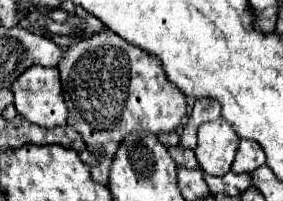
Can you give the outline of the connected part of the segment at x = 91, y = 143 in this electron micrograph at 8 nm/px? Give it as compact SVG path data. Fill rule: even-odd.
M106 27L100 33L96 33L94 37L82 39L82 41L66 47L62 51L62 61L58 63L58 69L60 69L60 77L62 77L62 95L64 95L64 101L66 101L66 107L68 107L68 125L74 127L82 135L88 151L98 151L98 153L94 153L96 157L114 155L116 149L118 149L118 145L120 145L120 141L126 135L130 135L130 131L148 131L148 133L154 133L154 135L158 135L158 133L170 133L170 131L176 129L176 125L180 125L182 117L186 115L186 95L174 83L168 81L168 77L164 75L164 69L162 69L160 61L156 57L150 57L150 53L146 53L144 49L138 49L136 45L130 45L128 41L124 41L122 37L118 37L114 31L110 31Z

